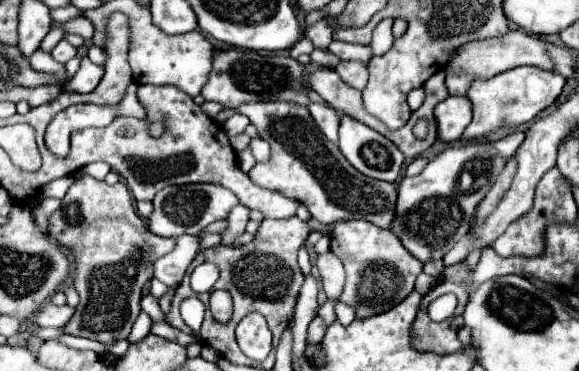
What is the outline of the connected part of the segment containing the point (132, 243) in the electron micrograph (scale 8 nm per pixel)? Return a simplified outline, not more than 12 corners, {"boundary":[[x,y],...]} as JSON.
{"boundary":[[75,179],[49,217],[81,297],[63,331],[127,339],[153,263],[125,183]]}

